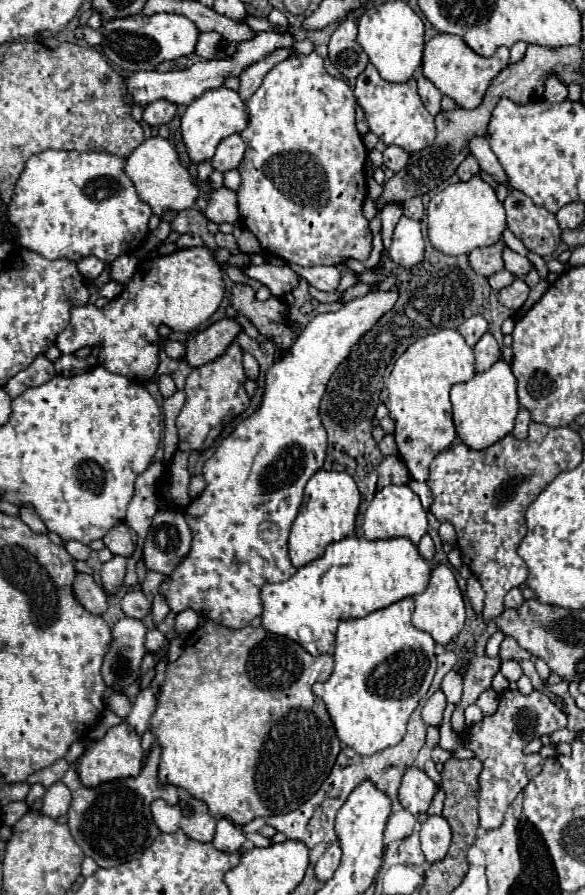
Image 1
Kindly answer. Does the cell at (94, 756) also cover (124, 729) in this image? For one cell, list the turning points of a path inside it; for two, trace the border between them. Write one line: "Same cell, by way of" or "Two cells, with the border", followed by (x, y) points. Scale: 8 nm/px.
Same cell, by way of (115, 744)

